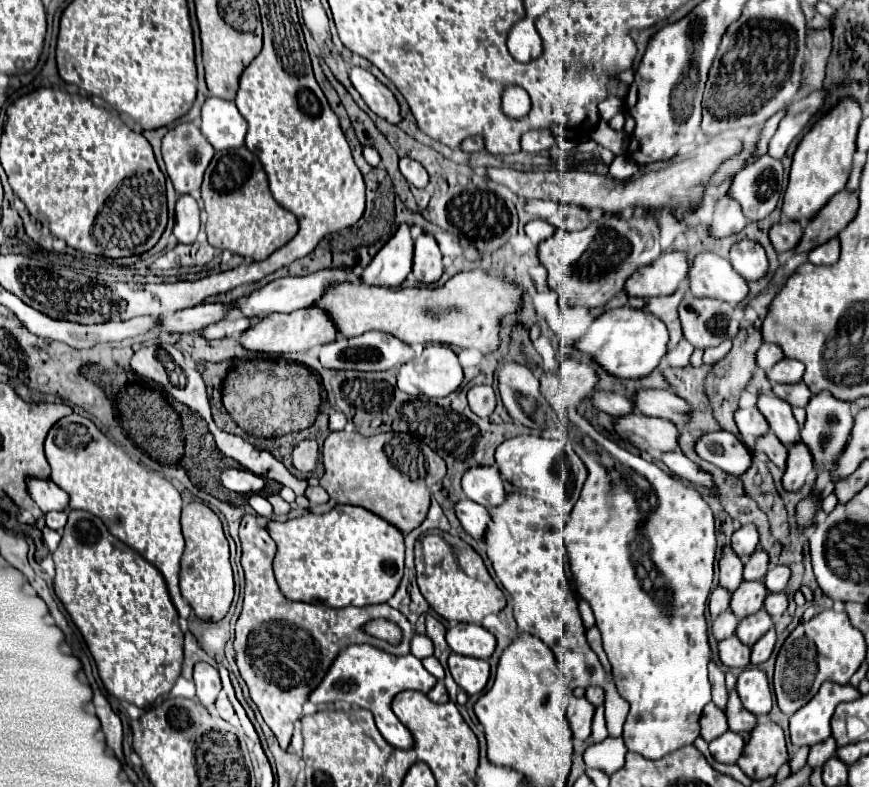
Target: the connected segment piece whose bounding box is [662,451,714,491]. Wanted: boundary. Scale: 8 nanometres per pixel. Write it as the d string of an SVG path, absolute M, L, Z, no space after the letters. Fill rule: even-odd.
M670 451L662 457L662 463L674 473L678 475L680 479L686 479L690 483L696 483L696 485L704 485L704 487L710 487L714 491L714 483L712 483L712 477L708 473L704 473L702 469L698 469L698 465L692 465L690 459L686 459L680 451Z

